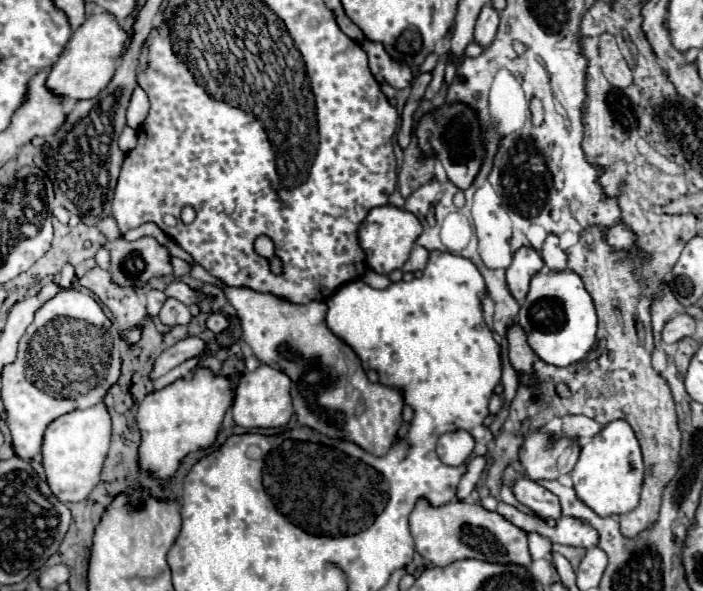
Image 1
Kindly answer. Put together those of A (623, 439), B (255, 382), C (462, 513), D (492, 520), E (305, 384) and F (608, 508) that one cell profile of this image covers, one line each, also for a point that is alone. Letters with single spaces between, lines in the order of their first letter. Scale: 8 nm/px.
A F
B
C D
E

